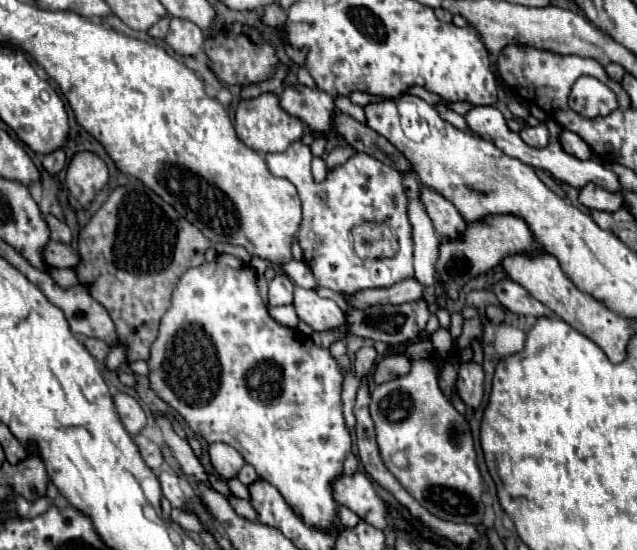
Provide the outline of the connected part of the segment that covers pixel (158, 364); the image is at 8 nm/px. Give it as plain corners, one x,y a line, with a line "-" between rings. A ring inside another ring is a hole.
219,254
213,262
203,262
197,268
189,268
179,278
179,282
173,290
171,306
165,312
165,316
161,318
159,334
157,334
155,342
151,344
151,354
149,354
147,364
149,364
151,390
157,394
157,398
161,398
173,410
177,410
181,414
181,418
187,422
187,426
199,438
203,438
209,444
211,442
225,442
225,444
233,446
243,456
243,460
249,462
257,470
259,478
269,480
273,486
279,488
279,492
285,496
285,502
293,508
293,512
297,512
297,516
301,516
301,520
305,520
305,524
317,524
317,528
329,528
329,524
333,524
333,518
337,518
339,504
333,500
331,484
339,474
343,474
343,460
351,452
351,432
345,424
343,402
341,402
341,386
343,386
345,376
343,376
339,362
331,356
329,348
317,346
309,336
301,334
299,330
285,328
269,316
269,312
257,292
257,276
249,264
241,262
235,256
-
249,376
255,376
255,396
249,390

